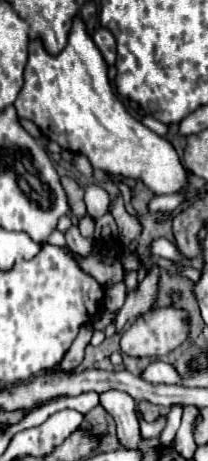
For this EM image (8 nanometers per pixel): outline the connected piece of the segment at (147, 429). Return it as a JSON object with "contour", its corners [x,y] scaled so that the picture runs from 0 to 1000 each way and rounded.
{"contour":[[[668,905],[668,922],[678,922],[678,944],[697,944],[697,948],[764,948],[784,926],[793,926],[793,905],[755,909],[755,913],[726,913],[726,918],[707,918],[707,913],[688,913]]]}

